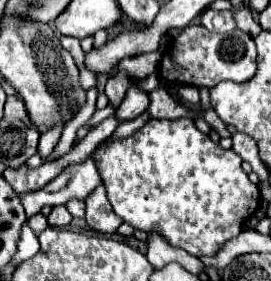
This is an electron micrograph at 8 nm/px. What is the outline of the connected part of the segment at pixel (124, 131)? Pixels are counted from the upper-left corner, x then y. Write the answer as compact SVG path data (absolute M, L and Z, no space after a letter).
M145 111L145 113L141 113L139 117L135 117L135 119L131 119L131 121L123 121L117 129L115 129L115 139L121 139L121 137L127 137L127 135L131 135L131 133L135 133L143 123L147 123L149 121L149 113Z

